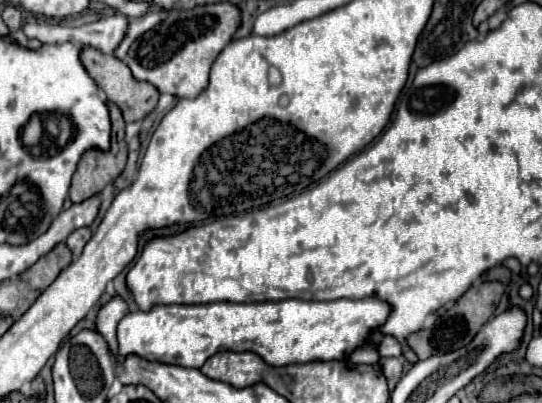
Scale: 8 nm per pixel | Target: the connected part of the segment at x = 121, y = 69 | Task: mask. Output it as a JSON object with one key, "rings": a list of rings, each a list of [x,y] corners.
{"rings":[[[81,48],[81,62],[83,62],[83,68],[87,70],[87,74],[95,80],[95,84],[105,92],[105,96],[109,98],[109,102],[117,104],[119,110],[123,112],[123,118],[125,122],[135,122],[135,120],[143,120],[149,112],[155,110],[157,106],[157,100],[159,100],[159,92],[153,84],[147,84],[147,82],[141,82],[141,80],[135,80],[129,66],[125,62],[121,62],[119,58],[115,56],[105,56],[103,52],[95,50],[95,48]]]}

